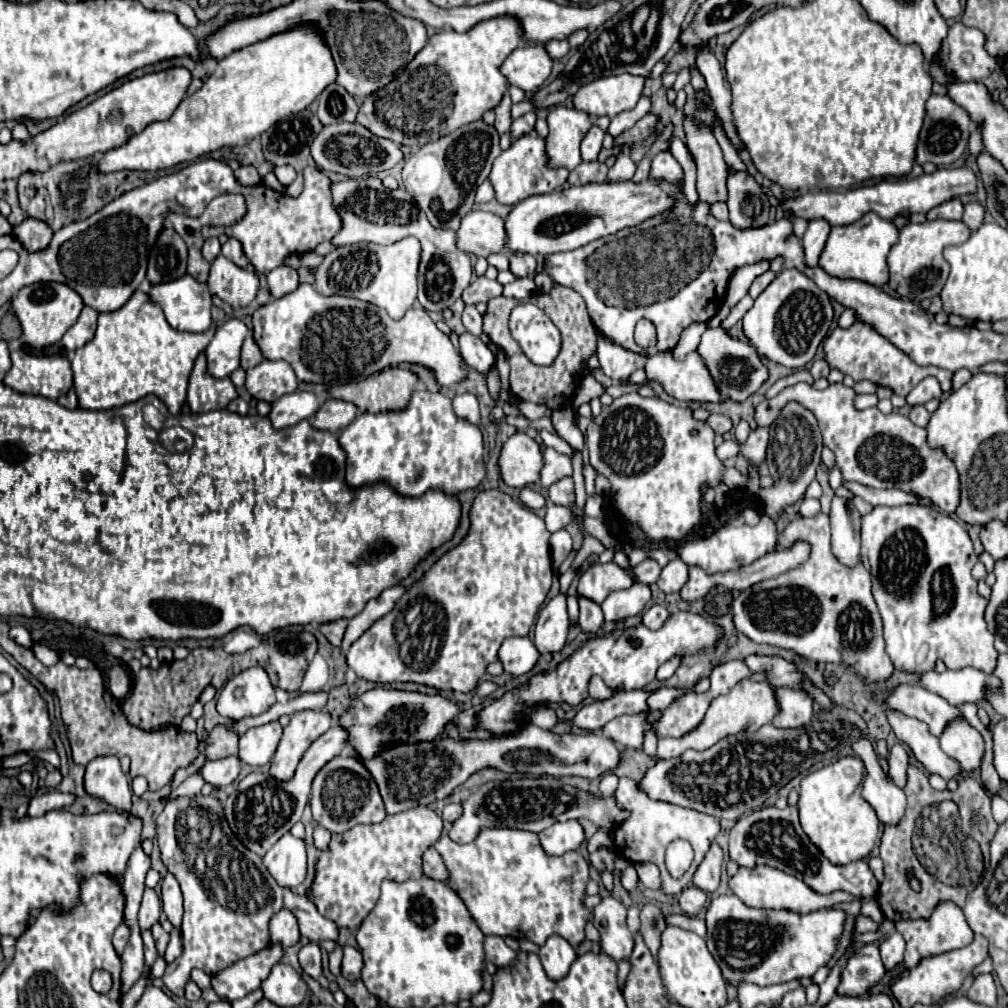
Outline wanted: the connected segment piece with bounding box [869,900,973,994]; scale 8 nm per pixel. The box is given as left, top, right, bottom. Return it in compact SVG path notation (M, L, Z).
M937 902L935 910L931 912L929 918L919 918L919 920L903 920L903 922L895 922L895 928L897 932L905 938L907 942L907 952L905 952L905 958L899 966L895 966L893 970L889 970L871 990L869 994L879 994L883 992L885 988L891 986L893 980L897 980L905 970L911 970L913 966L917 966L917 962L921 962L923 958L931 958L931 956L939 956L939 954L945 954L945 952L951 952L951 950L957 950L957 948L963 948L967 944L971 944L973 940L973 930L969 928L965 916L963 916L963 910L955 904L955 902Z

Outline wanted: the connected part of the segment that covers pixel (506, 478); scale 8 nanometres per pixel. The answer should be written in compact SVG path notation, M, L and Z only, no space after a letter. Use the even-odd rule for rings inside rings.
M527 434L511 436L503 444L497 460L501 480L513 488L525 488L527 484L537 482L541 466L543 466L541 448Z

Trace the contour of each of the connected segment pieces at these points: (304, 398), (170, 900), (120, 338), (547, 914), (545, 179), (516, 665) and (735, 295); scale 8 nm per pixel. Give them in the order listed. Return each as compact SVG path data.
M293 392L287 396L281 396L277 402L271 404L269 420L273 422L273 428L289 428L295 426L301 420L311 418L319 408L319 400L311 392Z
M167 874L161 884L161 902L163 902L163 912L167 914L169 922L179 928L181 918L183 918L183 898L181 898L181 888L177 878L173 874Z
M135 290L133 296L115 312L99 314L97 320L97 330L95 336L83 346L75 350L75 356L71 360L73 368L73 380L75 380L75 390L79 398L79 406L87 410L109 410L109 408L119 408L129 402L135 402L147 394L155 394L161 398L167 406L167 410L175 416L181 412L181 406L185 402L187 394L187 382L189 374L193 370L195 358L205 350L205 346L213 338L213 328L201 334L191 334L191 332L177 332L173 330L159 304L155 304L149 294L143 290Z
M485 828L471 844L455 844L447 835L441 836L435 850L441 854L449 870L447 886L459 894L483 934L499 934L503 938L511 936L517 940L527 938L539 946L553 934L563 936L573 946L585 938L583 928L585 922L591 920L591 910L585 910L581 900L585 898L589 864L581 854L567 852L563 856L549 856L543 852L535 832L515 828Z
M525 134L517 138L505 152L497 156L493 162L493 170L489 174L489 180L495 188L495 196L501 204L517 204L533 194L547 194L557 188L561 188L567 182L569 170L567 168L551 168L549 156L545 154L545 140L537 134Z
M525 636L507 638L499 650L499 662L503 664L503 670L513 676L521 676L529 672L535 666L537 658L539 658L537 648Z
M757 262L757 264L743 266L743 268L735 270L735 274L731 276L729 286L727 286L725 304L733 308L733 306L749 292L751 282L753 282L757 276L761 276L763 272L767 272L767 270L769 270L769 262Z

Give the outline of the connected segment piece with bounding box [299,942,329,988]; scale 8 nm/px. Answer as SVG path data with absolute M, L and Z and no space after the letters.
M309 942L299 950L299 964L305 974L315 978L323 988L329 988L329 980L325 978L321 966L321 948L317 942Z

